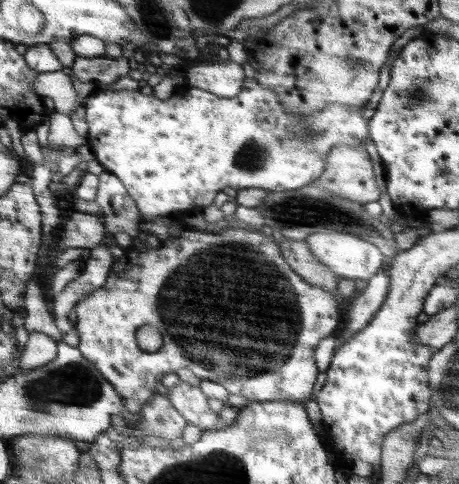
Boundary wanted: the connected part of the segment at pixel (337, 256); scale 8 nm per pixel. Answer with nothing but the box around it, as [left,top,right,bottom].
[304,232,385,280]

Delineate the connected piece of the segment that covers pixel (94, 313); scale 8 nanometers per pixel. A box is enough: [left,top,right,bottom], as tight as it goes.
[74,226,340,413]

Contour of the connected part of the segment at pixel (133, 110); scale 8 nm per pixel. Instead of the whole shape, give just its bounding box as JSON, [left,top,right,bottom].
[84,78,368,225]

